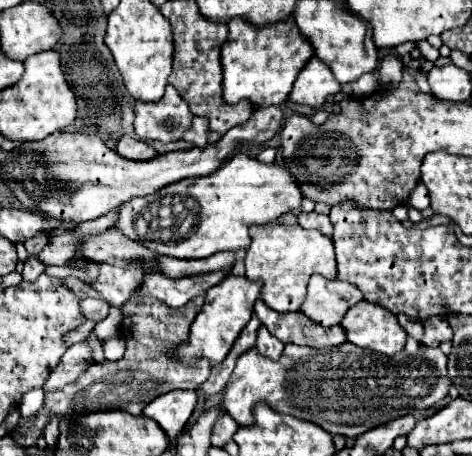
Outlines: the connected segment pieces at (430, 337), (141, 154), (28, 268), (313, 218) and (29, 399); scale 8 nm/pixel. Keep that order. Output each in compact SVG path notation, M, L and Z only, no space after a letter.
M426 318L422 322L422 328L424 328L424 336L420 340L420 344L424 346L440 346L440 342L444 340L452 340L452 328L448 326L446 318Z
M122 136L118 146L116 146L116 152L128 160L152 160L158 156L158 152L148 146L146 142L142 140L136 140L136 138L130 138L130 136Z
M28 258L26 260L26 264L24 264L24 270L22 270L22 276L24 276L24 280L28 280L28 282L32 282L32 280L36 280L42 272L44 272L44 264L38 260L38 258Z
M310 212L310 214L300 214L300 216L298 216L298 222L300 222L302 228L316 228L316 230L320 230L320 232L326 234L326 236L332 234L332 222L330 222L328 216Z
M42 388L28 390L22 396L22 402L20 402L20 414L22 414L22 418L34 416L42 408L42 402L44 402L44 390Z

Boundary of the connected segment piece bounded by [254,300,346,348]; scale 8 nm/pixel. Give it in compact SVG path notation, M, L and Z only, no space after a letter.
M262 300L256 302L256 316L260 322L270 330L270 334L278 334L282 342L294 342L312 348L332 348L340 346L346 340L346 334L340 326L322 328L316 322L310 322L302 312L288 312L280 314L268 308Z

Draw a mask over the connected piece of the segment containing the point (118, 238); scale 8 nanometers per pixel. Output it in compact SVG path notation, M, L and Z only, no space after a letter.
M108 228L96 236L78 236L78 240L80 240L78 252L94 262L126 266L126 258L132 256L152 258L152 252L146 246L130 240L116 228Z

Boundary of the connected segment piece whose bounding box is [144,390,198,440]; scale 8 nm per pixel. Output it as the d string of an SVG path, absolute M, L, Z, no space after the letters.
M172 390L172 394L162 394L160 398L152 400L144 408L144 416L156 420L160 428L166 432L166 436L172 440L184 430L188 418L196 408L196 402L196 392Z

